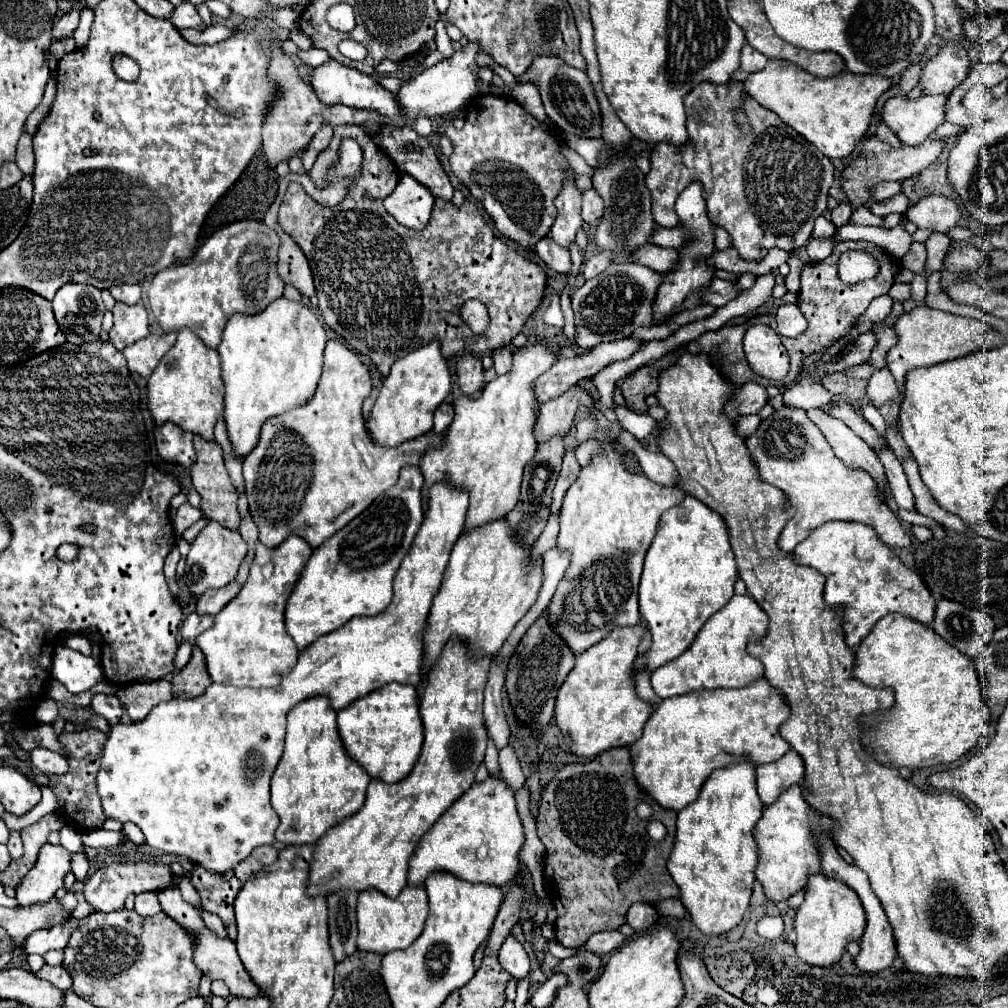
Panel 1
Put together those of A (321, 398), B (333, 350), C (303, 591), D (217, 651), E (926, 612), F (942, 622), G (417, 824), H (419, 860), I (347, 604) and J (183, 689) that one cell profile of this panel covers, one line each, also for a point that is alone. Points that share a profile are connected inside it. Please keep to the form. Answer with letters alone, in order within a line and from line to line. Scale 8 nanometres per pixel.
A B
C I
D
E
F
G
H
J

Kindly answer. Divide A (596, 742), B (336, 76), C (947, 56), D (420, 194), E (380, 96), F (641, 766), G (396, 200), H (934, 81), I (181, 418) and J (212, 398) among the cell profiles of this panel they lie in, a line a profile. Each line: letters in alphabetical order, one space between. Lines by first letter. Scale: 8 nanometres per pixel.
A
B E
C H
D G
F
I J

